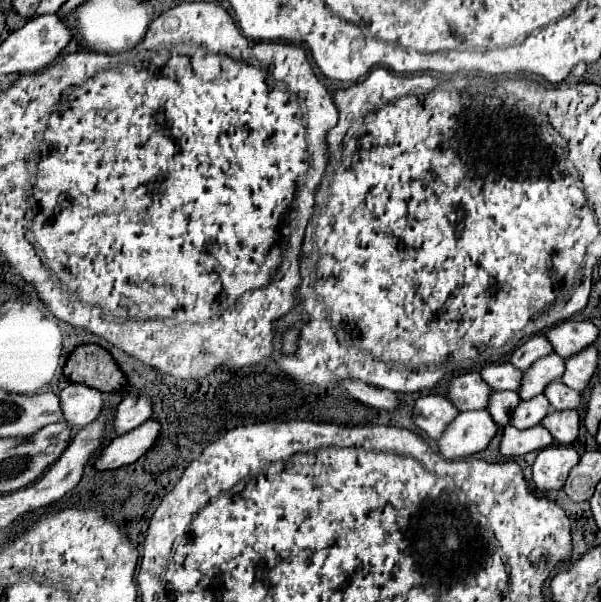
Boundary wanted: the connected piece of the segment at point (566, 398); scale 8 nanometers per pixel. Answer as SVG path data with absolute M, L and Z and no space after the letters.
M550 382L544 392L542 392L548 402L552 404L554 410L568 410L568 408L578 408L582 404L582 398L576 390L564 386L562 382Z

